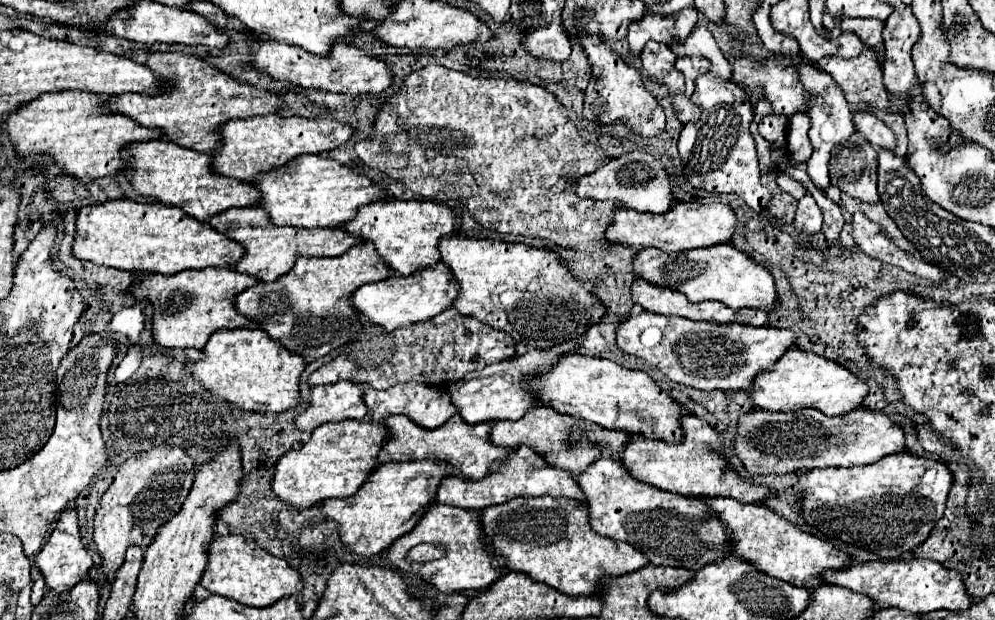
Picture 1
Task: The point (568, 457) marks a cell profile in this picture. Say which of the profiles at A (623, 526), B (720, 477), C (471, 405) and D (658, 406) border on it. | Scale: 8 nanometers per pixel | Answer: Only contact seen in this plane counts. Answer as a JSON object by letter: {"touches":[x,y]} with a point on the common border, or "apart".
{"A":{"touches":[587,466]},"B":{"touches":[625,442]},"C":{"touches":[517,418]},"D":{"touches":[583,418]}}

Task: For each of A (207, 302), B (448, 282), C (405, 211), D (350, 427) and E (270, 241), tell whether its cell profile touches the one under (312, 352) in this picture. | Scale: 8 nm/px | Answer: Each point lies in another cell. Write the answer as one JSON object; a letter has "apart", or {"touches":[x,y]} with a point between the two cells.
{"A":{"touches":[237,310]},"B":{"touches":[360,286]},"C":{"touches":[378,254]},"D":"apart","E":{"touches":[307,256]}}

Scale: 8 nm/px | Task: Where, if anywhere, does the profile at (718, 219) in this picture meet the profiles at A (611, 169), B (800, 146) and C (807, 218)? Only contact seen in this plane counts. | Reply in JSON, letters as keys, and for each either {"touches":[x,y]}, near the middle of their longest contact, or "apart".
{"A":{"touches":[646,211]},"B":"apart","C":"apart"}

